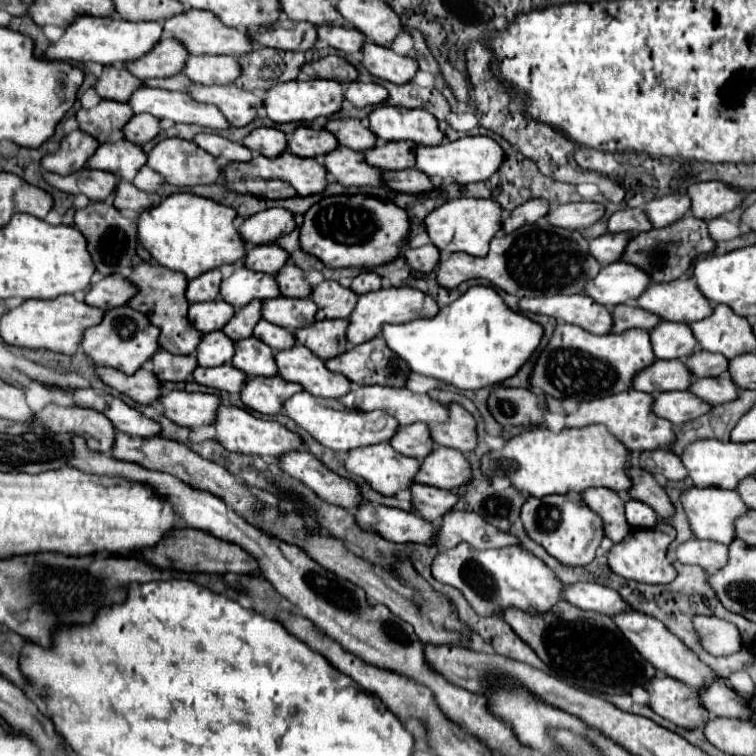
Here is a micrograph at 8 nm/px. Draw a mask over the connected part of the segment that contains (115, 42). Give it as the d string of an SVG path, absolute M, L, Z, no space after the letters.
M81 16L65 28L61 40L53 42L47 50L47 58L65 62L99 62L103 66L127 64L149 54L161 40L163 26L159 22L127 22L115 18Z

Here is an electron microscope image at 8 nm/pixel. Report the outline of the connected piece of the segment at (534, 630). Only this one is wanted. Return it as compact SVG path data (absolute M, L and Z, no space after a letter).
M563 600L541 616L507 608L503 618L557 676L567 678L569 672L569 682L577 682L577 686L585 686L589 692L599 690L603 694L625 694L633 686L645 688L657 674L657 670L629 644L609 616L579 610Z

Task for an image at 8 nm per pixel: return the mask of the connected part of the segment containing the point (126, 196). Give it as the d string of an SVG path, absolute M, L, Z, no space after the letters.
M119 180L115 190L115 208L117 210L133 210L141 214L143 210L149 210L151 206L157 206L161 200L157 194L147 194L139 188L135 188L131 182Z

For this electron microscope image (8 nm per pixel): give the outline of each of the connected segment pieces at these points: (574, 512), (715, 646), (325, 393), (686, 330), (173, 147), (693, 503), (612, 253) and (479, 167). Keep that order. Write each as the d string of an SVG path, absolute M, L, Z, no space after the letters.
M575 492L563 496L553 494L543 498L527 498L521 508L521 522L525 532L565 566L587 566L595 558L595 552L605 538L603 520L591 512L581 494Z
M695 616L693 622L703 648L711 650L715 656L727 656L741 648L741 636L735 624L717 616Z
M301 344L291 350L275 352L275 360L281 378L303 384L303 388L313 396L341 398L347 390L351 390L351 382L343 374L329 372L325 362Z
M665 320L651 330L651 344L659 360L673 360L673 358L683 360L691 356L699 346L689 324L677 324Z
M181 138L161 140L149 152L147 166L157 170L169 184L175 186L215 184L223 172L215 156L199 148L195 142Z
M689 488L681 494L681 502L683 508L687 512L691 530L695 534L695 538L703 538L703 540L711 540L711 542L719 542L729 546L735 538L735 520L745 516L749 512L749 508L745 506L745 502L741 500L737 490L723 490L723 488Z
M631 232L599 236L589 242L589 252L591 252L591 256L595 256L595 260L599 260L601 266L609 266L621 258L625 246L629 244L629 240L633 236L635 234L631 234Z
M465 136L455 142L439 144L439 146L419 146L417 150L417 168L431 178L447 178L453 176L459 184L473 184L489 180L503 164L505 152L503 148L487 136Z

